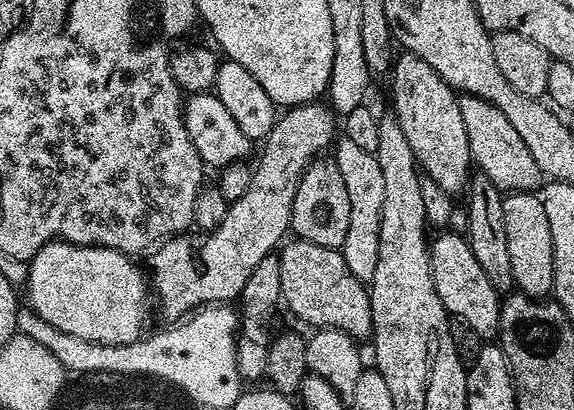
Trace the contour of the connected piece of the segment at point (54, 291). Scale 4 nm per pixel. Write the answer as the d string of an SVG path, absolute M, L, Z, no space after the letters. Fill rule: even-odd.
M53 240L28 261L29 276L23 285L24 291L29 291L28 307L45 322L51 322L55 330L63 330L63 334L75 334L75 338L93 340L96 344L130 344L142 339L146 331L149 304L151 308L151 284L146 273L144 276L140 266L133 260L136 259L132 255L114 248Z

